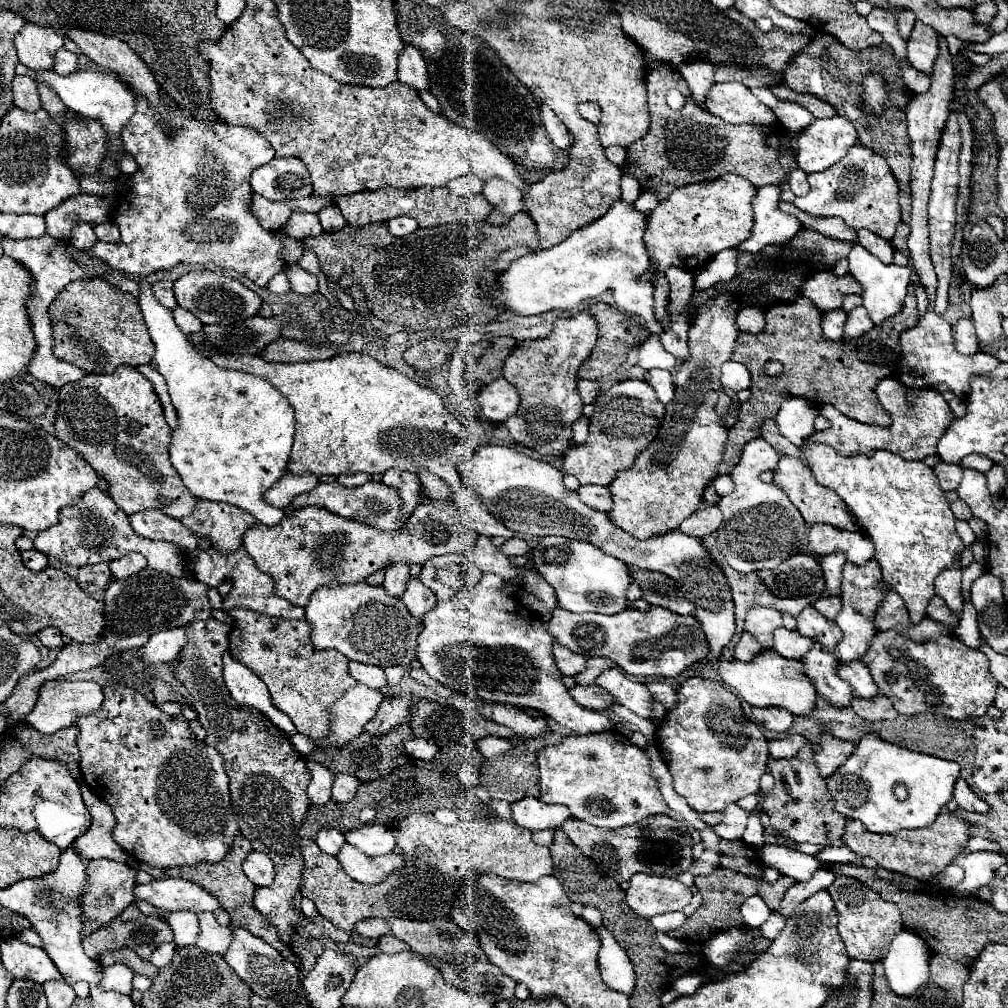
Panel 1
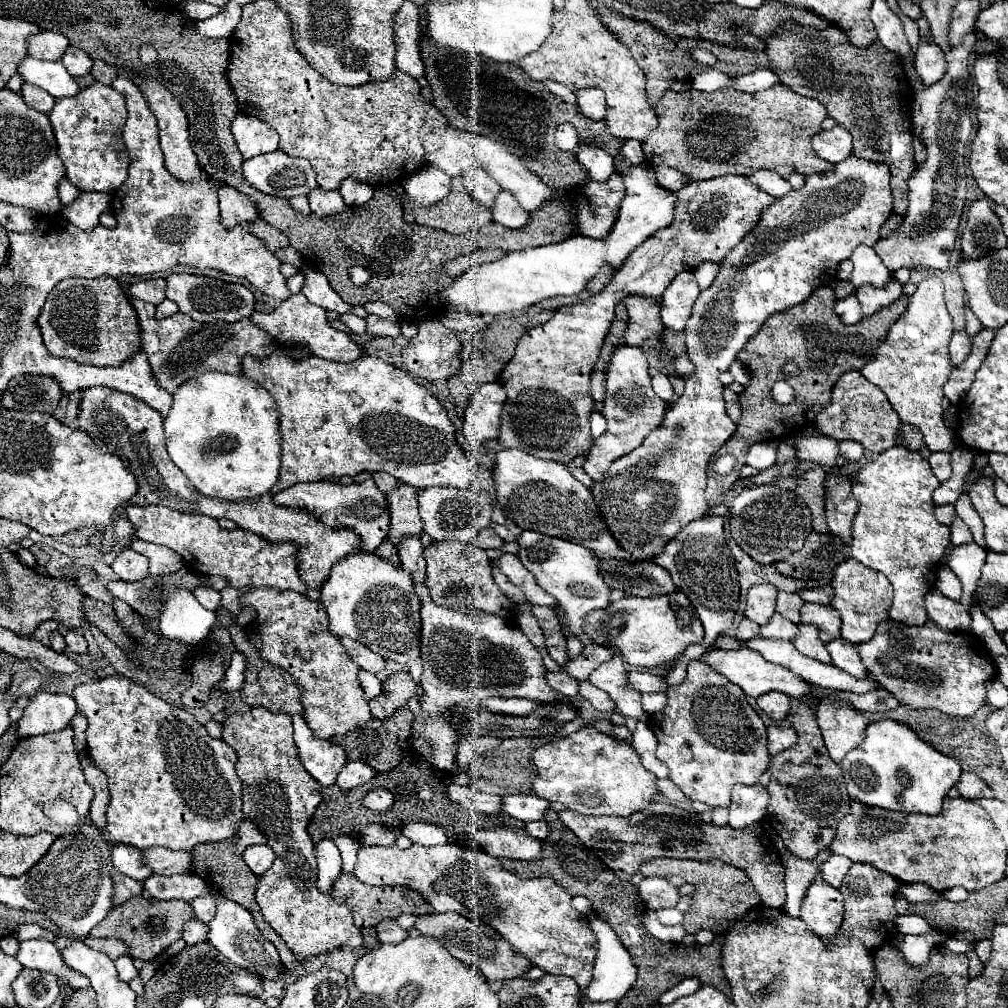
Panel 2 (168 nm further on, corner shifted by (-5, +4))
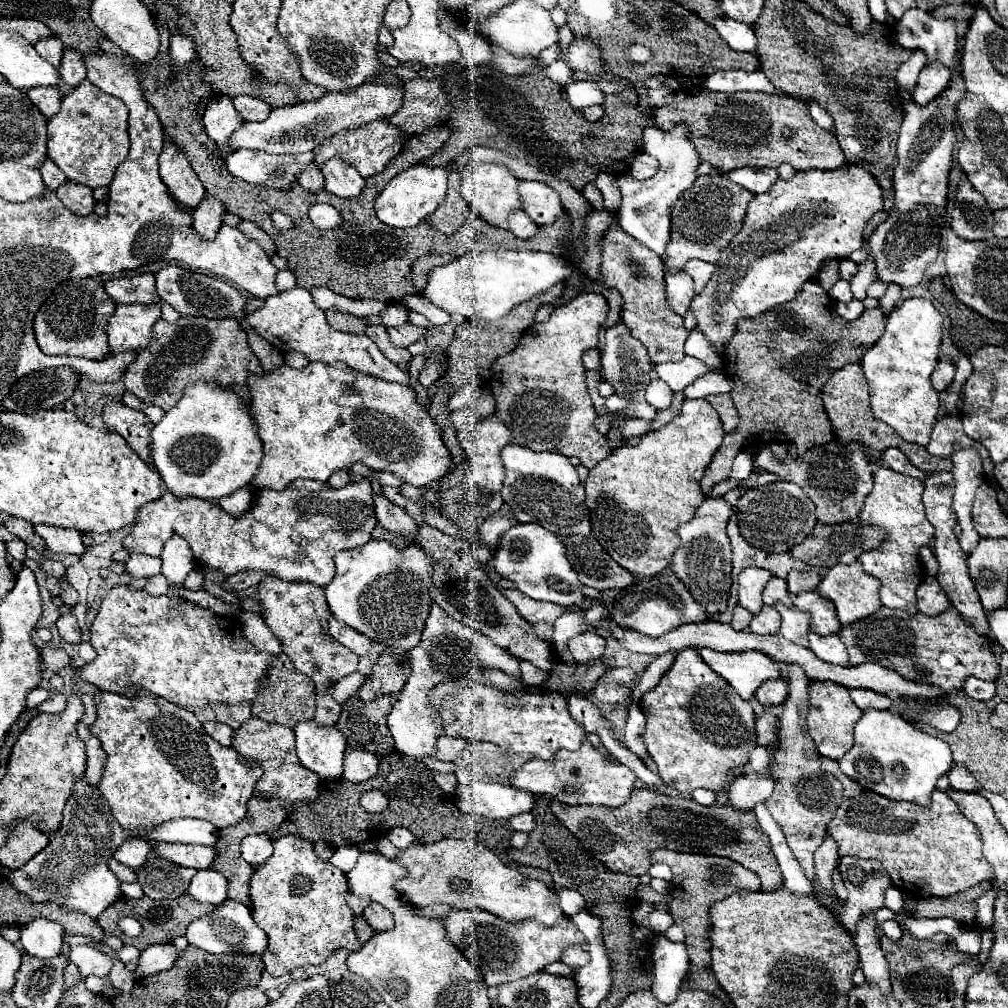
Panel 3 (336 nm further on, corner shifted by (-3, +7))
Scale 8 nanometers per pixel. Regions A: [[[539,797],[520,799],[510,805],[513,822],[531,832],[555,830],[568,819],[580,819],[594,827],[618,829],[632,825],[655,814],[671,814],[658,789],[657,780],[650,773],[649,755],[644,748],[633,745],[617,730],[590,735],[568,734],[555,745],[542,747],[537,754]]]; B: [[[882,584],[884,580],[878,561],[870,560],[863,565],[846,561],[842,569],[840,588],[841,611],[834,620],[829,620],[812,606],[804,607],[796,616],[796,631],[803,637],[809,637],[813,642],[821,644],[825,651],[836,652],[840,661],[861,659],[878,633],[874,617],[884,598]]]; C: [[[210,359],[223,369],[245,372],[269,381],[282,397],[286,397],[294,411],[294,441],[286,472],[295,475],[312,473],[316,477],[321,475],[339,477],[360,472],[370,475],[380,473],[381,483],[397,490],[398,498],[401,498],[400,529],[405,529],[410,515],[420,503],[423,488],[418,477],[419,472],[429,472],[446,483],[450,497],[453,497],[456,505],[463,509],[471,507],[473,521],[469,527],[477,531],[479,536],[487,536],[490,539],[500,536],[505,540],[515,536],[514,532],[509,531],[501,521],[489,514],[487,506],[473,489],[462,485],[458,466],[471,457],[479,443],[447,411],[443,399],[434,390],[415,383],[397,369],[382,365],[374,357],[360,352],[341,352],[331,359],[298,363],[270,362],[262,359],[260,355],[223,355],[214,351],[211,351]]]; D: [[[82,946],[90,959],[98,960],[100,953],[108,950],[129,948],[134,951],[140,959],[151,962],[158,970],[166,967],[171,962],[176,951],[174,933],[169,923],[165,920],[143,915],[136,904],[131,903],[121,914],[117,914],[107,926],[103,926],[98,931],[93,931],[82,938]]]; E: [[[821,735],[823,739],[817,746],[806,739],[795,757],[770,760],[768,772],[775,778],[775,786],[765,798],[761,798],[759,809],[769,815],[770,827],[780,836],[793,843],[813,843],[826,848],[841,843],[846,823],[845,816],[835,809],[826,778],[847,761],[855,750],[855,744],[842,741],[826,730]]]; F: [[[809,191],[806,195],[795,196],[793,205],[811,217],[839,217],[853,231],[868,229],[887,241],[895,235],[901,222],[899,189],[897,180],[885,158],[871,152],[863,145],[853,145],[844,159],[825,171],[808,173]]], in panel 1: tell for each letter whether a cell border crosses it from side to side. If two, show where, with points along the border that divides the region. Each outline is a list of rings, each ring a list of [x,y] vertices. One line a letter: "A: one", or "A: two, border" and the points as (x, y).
A: two, border (537, 798), (545, 802), (563, 805), (568, 810), (571, 818)
B: two, border (834, 619), (834, 622), (841, 631), (840, 641), (835, 647), (836, 651)
C: two, border (382, 474), (389, 468), (417, 474)
D: two, border (173, 942), (162, 942), (152, 952), (148, 960)
E: two, border (816, 746), (813, 755), (814, 763), (818, 772), (825, 778)
F: one

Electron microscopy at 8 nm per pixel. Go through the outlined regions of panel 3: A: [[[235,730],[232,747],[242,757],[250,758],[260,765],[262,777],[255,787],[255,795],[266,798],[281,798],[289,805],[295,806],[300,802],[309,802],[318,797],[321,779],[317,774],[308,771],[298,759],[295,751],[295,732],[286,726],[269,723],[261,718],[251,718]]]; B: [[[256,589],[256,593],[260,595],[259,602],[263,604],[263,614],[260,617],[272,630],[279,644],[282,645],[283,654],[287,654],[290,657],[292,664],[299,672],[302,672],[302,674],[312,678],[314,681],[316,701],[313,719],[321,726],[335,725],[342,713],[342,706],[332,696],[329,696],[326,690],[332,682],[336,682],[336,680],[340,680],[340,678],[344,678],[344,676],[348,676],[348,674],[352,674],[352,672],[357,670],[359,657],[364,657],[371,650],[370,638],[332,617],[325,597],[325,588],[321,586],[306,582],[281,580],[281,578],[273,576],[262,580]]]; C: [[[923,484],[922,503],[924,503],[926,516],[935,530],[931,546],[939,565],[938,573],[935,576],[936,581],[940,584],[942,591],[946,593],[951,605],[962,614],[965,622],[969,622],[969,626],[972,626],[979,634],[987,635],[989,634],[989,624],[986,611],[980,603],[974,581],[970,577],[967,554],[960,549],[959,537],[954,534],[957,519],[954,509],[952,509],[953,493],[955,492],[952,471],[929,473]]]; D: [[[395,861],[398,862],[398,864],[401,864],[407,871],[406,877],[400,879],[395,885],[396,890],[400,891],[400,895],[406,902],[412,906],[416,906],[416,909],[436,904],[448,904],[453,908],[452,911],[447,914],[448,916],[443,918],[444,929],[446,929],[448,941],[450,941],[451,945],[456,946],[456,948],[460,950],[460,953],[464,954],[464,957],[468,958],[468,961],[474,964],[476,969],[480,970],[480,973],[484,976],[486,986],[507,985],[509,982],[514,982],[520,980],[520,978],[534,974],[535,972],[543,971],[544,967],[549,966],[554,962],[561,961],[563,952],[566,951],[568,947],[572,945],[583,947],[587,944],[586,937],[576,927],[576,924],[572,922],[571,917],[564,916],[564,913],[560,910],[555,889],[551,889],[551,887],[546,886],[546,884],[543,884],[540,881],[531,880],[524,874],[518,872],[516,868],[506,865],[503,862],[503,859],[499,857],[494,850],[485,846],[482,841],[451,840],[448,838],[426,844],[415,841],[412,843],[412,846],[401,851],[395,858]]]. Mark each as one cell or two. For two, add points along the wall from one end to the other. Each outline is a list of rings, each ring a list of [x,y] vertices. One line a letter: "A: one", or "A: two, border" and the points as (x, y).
A: one
B: two, border (330, 613), (326, 618), (328, 632), (358, 657)
C: one
D: two, border (453, 909), (477, 907), (508, 920), (525, 920), (532, 917), (551, 926), (563, 916)

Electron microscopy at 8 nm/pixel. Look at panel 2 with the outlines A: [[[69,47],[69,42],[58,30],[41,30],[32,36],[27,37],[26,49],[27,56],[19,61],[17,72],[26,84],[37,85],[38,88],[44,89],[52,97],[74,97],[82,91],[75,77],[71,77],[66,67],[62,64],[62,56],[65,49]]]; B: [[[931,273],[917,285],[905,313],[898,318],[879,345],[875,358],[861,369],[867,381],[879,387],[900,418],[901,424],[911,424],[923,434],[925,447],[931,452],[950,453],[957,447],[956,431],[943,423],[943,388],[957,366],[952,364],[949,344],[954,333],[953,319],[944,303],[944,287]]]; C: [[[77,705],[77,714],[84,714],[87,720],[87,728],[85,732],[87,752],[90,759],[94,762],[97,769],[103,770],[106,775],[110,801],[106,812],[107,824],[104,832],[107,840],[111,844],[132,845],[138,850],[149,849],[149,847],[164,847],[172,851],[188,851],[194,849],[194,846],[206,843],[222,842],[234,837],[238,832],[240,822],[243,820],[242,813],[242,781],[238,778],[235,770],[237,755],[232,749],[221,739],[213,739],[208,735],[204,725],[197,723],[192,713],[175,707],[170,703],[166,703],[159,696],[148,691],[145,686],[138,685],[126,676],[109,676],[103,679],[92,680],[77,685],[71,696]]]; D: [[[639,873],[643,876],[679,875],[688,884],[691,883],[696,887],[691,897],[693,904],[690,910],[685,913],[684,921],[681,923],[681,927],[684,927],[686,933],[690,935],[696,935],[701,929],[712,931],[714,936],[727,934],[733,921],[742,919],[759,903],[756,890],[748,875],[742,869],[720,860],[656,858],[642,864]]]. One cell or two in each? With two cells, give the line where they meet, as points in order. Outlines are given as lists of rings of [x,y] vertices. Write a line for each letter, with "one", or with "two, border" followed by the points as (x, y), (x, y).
A: two, border (27, 56), (49, 61), (60, 61)
B: one
C: one
D: one

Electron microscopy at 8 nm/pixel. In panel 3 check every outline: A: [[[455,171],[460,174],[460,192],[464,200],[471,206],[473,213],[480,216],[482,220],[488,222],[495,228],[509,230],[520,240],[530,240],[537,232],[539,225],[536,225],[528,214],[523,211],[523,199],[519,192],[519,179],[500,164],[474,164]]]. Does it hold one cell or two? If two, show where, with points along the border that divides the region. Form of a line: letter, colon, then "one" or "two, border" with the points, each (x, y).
A: two, border (522, 210), (515, 209), (508, 215), (509, 229)

